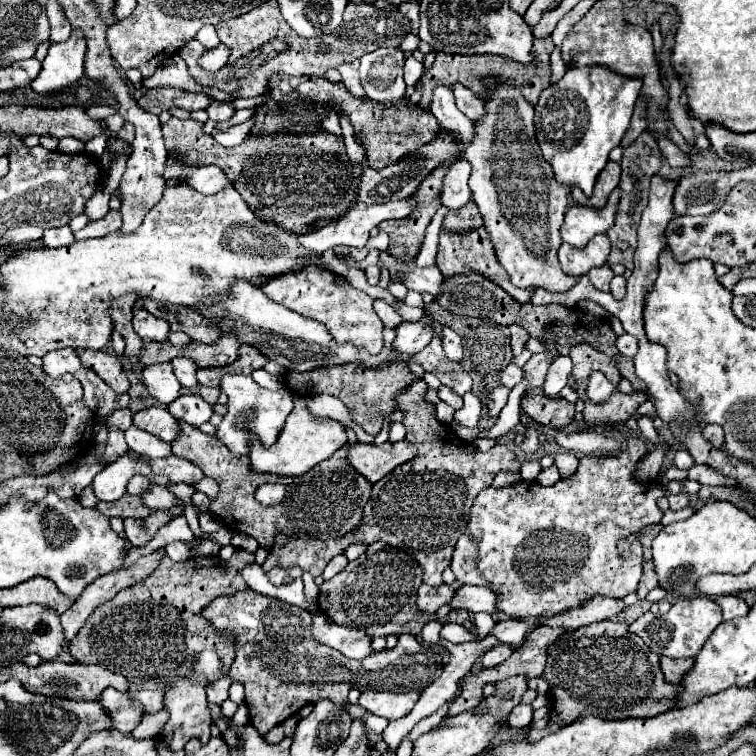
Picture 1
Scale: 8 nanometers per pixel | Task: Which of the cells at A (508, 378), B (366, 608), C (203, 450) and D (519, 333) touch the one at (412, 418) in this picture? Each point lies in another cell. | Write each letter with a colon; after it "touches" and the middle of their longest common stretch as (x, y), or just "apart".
A: apart
B: touches (405, 551)
C: touches (326, 539)
D: apart

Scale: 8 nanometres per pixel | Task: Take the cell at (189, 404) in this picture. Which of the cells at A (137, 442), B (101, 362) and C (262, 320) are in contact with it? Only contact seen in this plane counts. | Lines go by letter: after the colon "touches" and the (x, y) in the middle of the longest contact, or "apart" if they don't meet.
A: apart
B: apart
C: apart

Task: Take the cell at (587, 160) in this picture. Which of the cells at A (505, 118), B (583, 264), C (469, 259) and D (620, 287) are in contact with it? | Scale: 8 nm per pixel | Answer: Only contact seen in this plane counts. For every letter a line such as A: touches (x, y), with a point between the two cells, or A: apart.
A: touches (542, 155)
B: apart
C: apart
D: apart

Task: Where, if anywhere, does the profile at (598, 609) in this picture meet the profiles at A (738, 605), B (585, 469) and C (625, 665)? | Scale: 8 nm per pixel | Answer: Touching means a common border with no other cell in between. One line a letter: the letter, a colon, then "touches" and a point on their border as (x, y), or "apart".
A: apart
B: touches (583, 605)
C: touches (592, 622)

